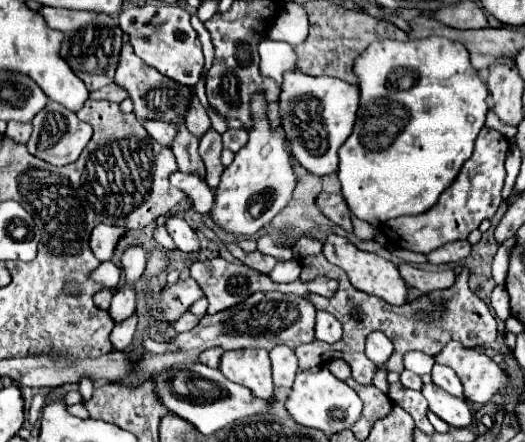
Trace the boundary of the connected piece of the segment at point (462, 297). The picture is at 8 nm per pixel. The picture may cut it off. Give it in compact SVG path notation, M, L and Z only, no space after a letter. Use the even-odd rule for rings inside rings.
M322 253L300 259L300 265L302 265L300 279L314 279L318 275L338 279L340 287L332 299L324 299L318 295L310 295L308 299L312 301L316 309L332 313L344 327L344 337L334 345L328 345L324 341L312 341L308 345L300 345L296 349L300 369L324 365L328 359L344 359L350 365L352 377L358 383L372 385L376 367L364 355L364 341L372 331L382 331L394 343L394 353L388 363L388 371L396 371L396 373L404 371L402 361L408 351L422 351L428 355L438 355L448 341L460 341L464 347L480 347L496 339L496 319L492 317L488 305L470 291L466 269L462 271L462 275L456 279L456 283L448 291L432 291L428 295L422 295L416 301L408 301L400 307L392 307L390 303L384 303L380 297L372 297L352 287L346 273L340 267L328 263L328 259ZM426 303L434 303L434 305L426 305Z

